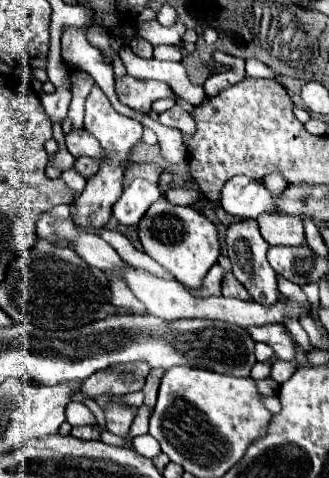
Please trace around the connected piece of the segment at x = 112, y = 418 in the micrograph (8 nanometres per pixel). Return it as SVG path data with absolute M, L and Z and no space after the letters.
M110 404L104 408L104 418L106 418L106 430L124 438L134 420L134 410L122 408L118 404Z

